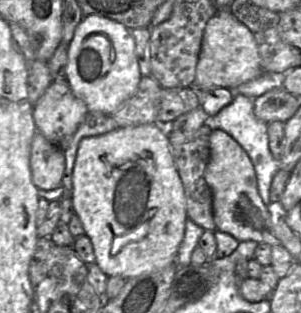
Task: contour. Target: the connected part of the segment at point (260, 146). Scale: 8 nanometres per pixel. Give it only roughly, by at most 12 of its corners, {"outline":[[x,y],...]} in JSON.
{"outline":[[254,100],[233,101],[206,120],[229,134],[254,166],[258,192],[271,204],[280,169],[269,149],[268,124]]}

